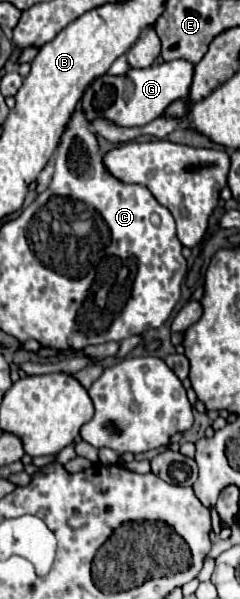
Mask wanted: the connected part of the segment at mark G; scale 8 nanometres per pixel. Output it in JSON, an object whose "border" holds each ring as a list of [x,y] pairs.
{"border":[[[184,59],[154,65],[148,69],[130,69],[130,85],[126,75],[104,75],[88,85],[88,89],[82,95],[82,107],[90,121],[94,121],[96,117],[106,117],[122,127],[146,125],[160,117],[160,113],[164,113],[164,109],[172,105],[176,97],[184,97],[184,93],[188,93],[188,85],[192,85],[192,69],[194,63]]]}

